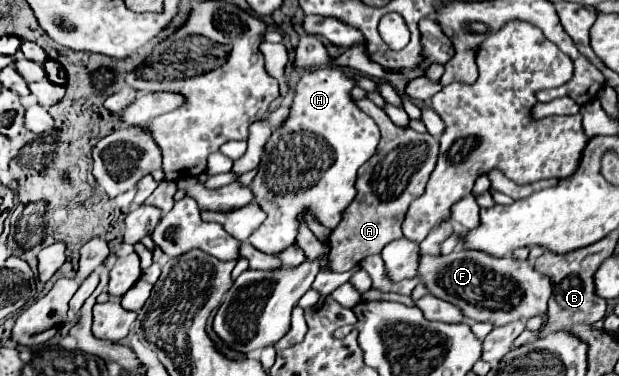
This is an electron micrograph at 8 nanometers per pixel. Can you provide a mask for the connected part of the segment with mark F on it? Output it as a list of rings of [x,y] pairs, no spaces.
[[[455,250],[449,256],[425,254],[419,258],[419,278],[427,290],[463,310],[463,314],[475,322],[489,322],[493,326],[505,326],[513,320],[529,320],[547,310],[551,296],[551,280],[539,274],[529,260],[491,258],[491,254],[475,250]]]

